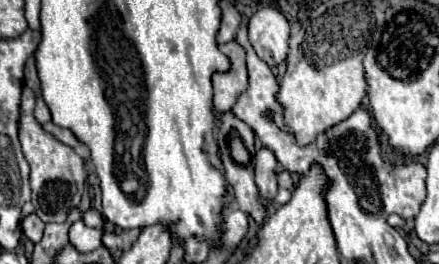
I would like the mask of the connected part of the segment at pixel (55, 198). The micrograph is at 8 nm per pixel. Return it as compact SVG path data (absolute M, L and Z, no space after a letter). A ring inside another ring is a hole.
M23 88L21 94L21 118L19 118L19 140L25 160L31 166L31 200L35 206L35 214L47 224L47 222L65 222L67 212L81 202L81 194L85 190L85 160L67 144L59 142L55 136L43 130L43 126L35 120L33 108L35 108L35 94L29 88Z

